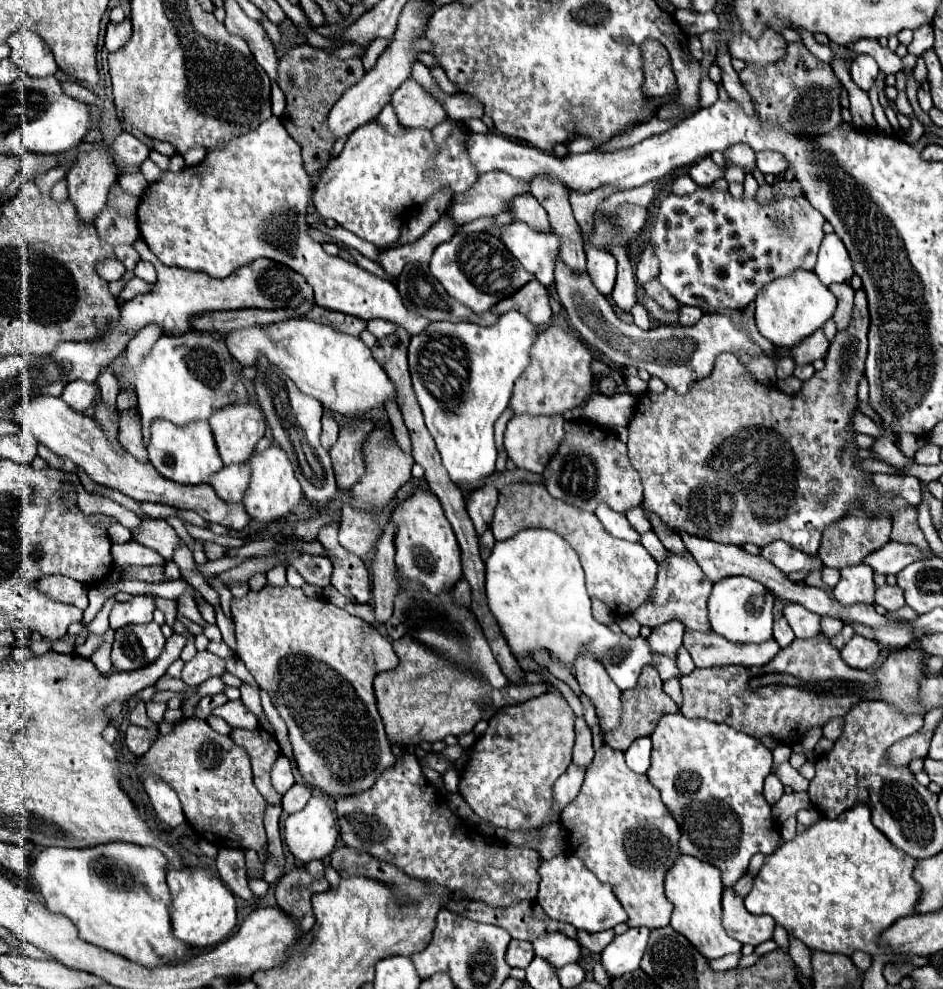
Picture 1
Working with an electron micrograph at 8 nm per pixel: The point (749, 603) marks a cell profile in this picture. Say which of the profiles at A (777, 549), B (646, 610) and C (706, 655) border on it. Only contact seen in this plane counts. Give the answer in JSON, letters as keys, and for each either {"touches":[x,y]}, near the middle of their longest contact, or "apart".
{"A":"apart","B":{"touches":[707,610]},"C":{"touches":[739,642]}}

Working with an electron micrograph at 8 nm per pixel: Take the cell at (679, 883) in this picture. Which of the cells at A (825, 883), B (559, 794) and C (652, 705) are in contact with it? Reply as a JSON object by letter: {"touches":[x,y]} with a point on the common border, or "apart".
{"A":"apart","B":"apart","C":"apart"}

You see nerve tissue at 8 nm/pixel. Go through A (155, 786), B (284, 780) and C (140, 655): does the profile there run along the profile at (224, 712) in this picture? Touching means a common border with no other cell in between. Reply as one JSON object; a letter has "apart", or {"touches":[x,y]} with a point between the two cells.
{"A":"apart","B":"apart","C":"apart"}

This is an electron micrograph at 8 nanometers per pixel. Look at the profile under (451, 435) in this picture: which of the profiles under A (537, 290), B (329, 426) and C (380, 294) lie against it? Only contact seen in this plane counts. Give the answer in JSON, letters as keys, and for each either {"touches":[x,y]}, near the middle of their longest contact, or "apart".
{"A":{"touches":[522,314]},"B":"apart","C":{"touches":[422,331]}}

